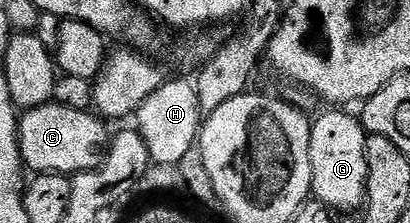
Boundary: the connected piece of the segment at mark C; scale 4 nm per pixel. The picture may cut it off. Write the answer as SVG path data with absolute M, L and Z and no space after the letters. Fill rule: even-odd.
M56 103L26 109L20 114L17 141L21 145L21 160L26 170L38 173L72 175L97 169L105 162L111 144L111 132L96 112L75 111Z

